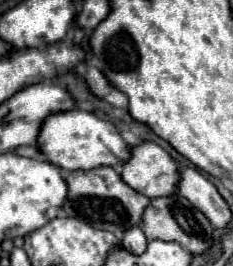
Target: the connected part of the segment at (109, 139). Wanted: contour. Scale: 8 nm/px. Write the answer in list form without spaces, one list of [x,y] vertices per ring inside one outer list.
[[[79,108],[63,110],[59,114],[49,114],[43,120],[43,126],[39,130],[37,146],[49,164],[65,172],[91,170],[97,166],[117,166],[119,168],[129,158],[129,146],[121,140],[117,128],[111,122],[101,120],[97,114],[85,112]]]

